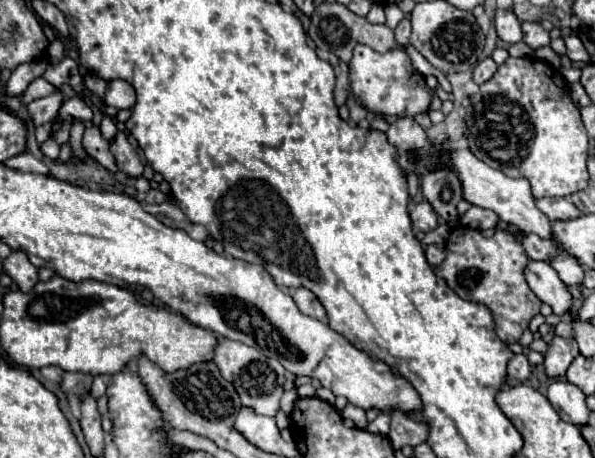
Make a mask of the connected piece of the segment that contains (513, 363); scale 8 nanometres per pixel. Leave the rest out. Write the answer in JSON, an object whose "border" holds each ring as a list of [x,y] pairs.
{"border":[[[515,355],[511,361],[509,361],[509,367],[507,367],[507,375],[513,379],[513,381],[527,381],[531,377],[531,365],[527,361],[525,355]]]}

